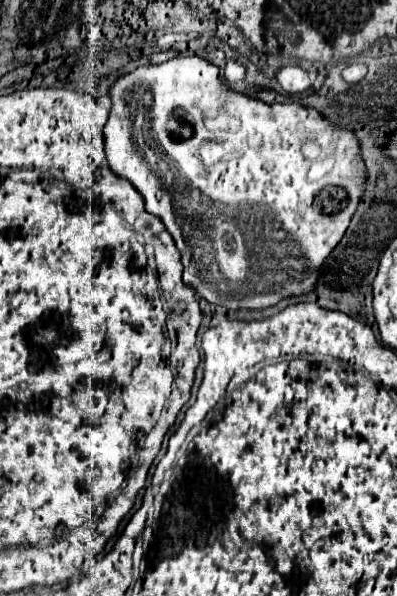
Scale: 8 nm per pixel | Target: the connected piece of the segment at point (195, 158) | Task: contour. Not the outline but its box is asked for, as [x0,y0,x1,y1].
[103,56,369,310]

